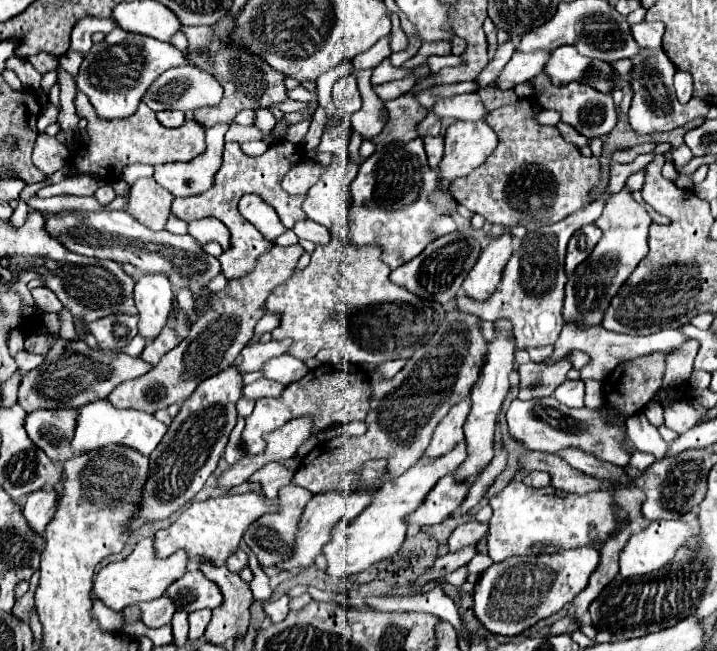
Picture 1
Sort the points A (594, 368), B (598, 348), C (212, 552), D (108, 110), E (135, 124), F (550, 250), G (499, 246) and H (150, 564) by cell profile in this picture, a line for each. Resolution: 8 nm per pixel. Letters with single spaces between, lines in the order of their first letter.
A B
C
D
E
F
G
H

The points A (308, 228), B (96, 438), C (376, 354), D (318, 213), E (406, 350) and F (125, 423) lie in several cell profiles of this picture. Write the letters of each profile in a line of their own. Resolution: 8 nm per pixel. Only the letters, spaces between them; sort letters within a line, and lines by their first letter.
A
B F
C E
D

